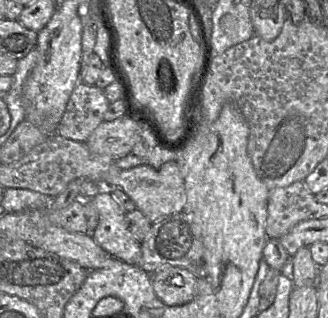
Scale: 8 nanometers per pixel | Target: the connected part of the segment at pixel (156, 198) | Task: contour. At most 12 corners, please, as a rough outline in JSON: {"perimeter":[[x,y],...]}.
{"perimeter":[[176,161],[120,169],[102,178],[122,189],[151,223],[182,213],[184,178]]}

